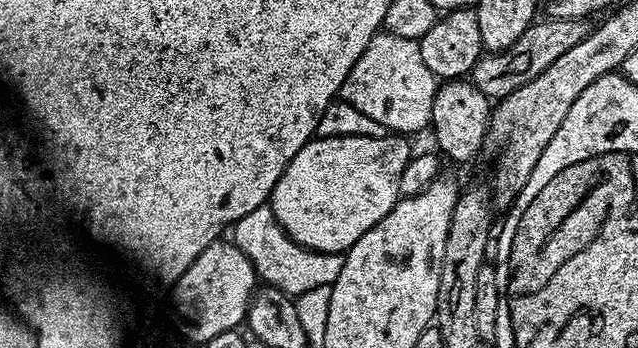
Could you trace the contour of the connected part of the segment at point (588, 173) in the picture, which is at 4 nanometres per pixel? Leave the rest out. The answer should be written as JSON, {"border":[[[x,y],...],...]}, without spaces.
{"border":[[[602,149],[602,153],[590,153],[590,157],[578,157],[578,161],[573,161],[570,165],[562,165],[558,173],[550,173],[546,189],[541,189],[538,185],[538,193],[529,193],[529,201],[524,211],[518,213],[517,227],[511,234],[512,245],[509,252],[511,259],[521,261],[523,257],[540,249],[543,238],[546,238],[554,225],[565,217],[567,210],[574,209],[574,203],[579,197],[583,197],[586,186],[595,180],[597,172],[602,169],[594,165],[594,161],[598,161],[598,157],[610,157],[610,153],[618,153],[618,149]]]}

